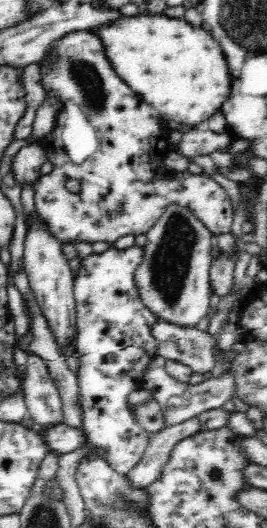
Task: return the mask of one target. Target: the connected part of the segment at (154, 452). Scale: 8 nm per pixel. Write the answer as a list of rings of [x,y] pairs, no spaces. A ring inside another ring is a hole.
[[[194,416],[150,435],[142,459],[125,474],[130,484],[135,489],[146,490],[160,477],[173,447],[182,439],[196,435],[200,430],[200,418]]]

